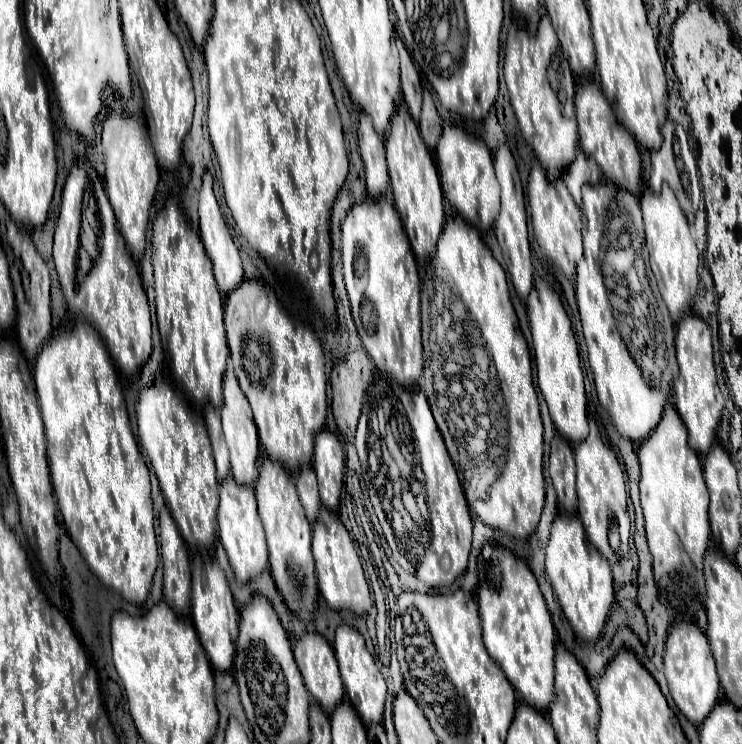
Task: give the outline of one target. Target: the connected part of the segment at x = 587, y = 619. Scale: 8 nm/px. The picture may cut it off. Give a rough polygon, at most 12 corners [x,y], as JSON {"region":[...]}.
{"region":[[555,516],[545,570],[575,636],[603,632],[609,562],[577,516]]}

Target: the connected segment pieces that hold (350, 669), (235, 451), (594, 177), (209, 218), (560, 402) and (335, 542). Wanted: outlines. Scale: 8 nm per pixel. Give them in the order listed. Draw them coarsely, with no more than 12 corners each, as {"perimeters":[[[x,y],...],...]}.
{"perimeters":[[[363,636],[333,642],[349,702],[363,724],[383,720],[385,678]],[[231,368],[223,378],[223,434],[237,484],[259,476],[253,412]],[[577,152],[563,178],[575,204],[581,206],[581,186],[597,184],[601,170],[593,158]],[[211,174],[199,192],[199,236],[227,296],[243,282]],[[557,292],[527,298],[537,384],[555,430],[589,434],[579,348]],[[319,510],[319,592],[337,612],[371,610],[361,558],[339,516]]]}

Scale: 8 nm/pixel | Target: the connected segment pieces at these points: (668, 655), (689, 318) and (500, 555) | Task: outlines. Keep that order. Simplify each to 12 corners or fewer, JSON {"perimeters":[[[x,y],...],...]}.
{"perimeters":[[[671,626],[663,670],[681,714],[695,726],[719,700],[707,636]],[[677,324],[675,410],[689,446],[707,454],[725,396],[709,324]],[[479,556],[483,642],[525,704],[555,700],[555,630],[527,564]]]}

